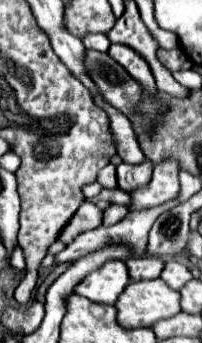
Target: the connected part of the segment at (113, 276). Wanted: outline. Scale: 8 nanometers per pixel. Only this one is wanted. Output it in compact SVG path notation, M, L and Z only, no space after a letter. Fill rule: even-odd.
M108 260L76 284L74 292L98 304L114 304L128 282L126 264L122 260Z

